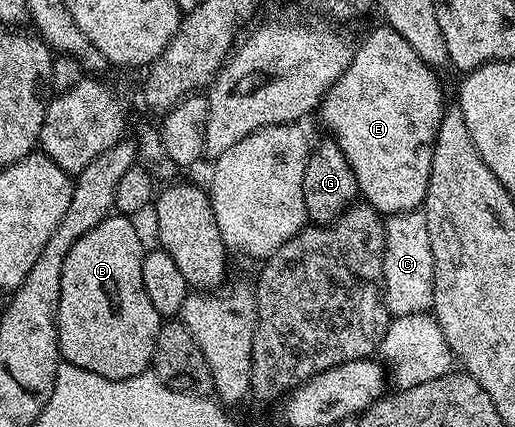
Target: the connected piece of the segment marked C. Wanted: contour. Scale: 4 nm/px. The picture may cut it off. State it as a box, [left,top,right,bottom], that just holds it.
[383,209,435,317]

